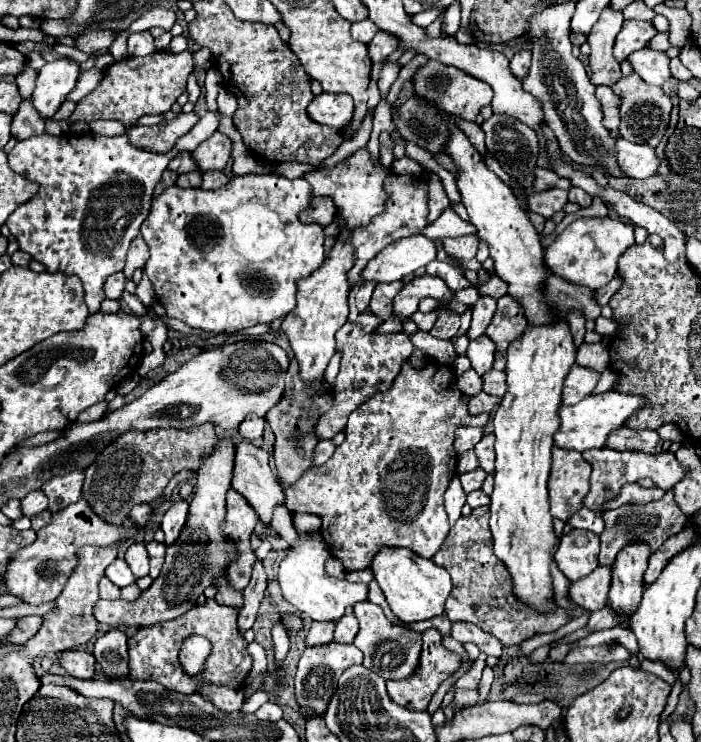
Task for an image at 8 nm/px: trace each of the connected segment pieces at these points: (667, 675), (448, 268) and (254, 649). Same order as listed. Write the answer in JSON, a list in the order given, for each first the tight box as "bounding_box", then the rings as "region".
[{"bounding_box":[641,660,675,686],"region":[[[643,660],[643,662],[641,662],[641,668],[645,668],[645,670],[649,670],[649,672],[653,672],[653,674],[657,674],[657,676],[659,676],[659,678],[663,678],[665,682],[669,682],[669,686],[673,686],[673,684],[675,684],[675,676],[665,668],[665,664],[663,664],[663,662]]]},{"bounding_box":[427,260,475,290],"region":[[[433,260],[429,266],[427,266],[427,274],[433,274],[433,276],[439,276],[441,280],[445,280],[445,284],[451,288],[451,290],[463,290],[463,288],[469,288],[469,286],[475,286],[471,284],[461,270],[457,270],[455,266],[447,264],[447,262],[439,262],[439,260]]]},{"bounding_box":[246,641,267,686],"region":[[[253,641],[247,646],[247,651],[252,657],[253,664],[249,676],[246,678],[246,686],[248,686],[259,674],[267,672],[267,659],[264,648]]]}]

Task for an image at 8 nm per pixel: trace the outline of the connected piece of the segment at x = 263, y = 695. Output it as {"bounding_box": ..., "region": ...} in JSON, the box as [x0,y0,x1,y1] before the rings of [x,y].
{"bounding_box":[241,691,268,714],"region":[[[257,691],[248,700],[246,699],[241,711],[243,714],[253,713],[266,702],[268,702],[267,693],[264,691]]]}

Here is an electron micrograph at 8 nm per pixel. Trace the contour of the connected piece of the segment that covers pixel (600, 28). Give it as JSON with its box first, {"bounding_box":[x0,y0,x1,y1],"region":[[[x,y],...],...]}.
{"bounding_box":[589,8,623,86],"region":[[[605,8],[599,22],[589,32],[589,66],[591,66],[591,82],[595,86],[611,86],[621,78],[621,66],[613,56],[615,36],[621,32],[623,14],[611,8]]]}

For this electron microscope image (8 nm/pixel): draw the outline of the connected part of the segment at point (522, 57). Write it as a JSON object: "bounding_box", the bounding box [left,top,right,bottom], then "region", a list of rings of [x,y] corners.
{"bounding_box":[511,50,531,78],"region":[[[519,50],[515,52],[513,60],[511,60],[511,72],[517,78],[525,78],[529,72],[529,60],[531,60],[531,52],[529,50]]]}

